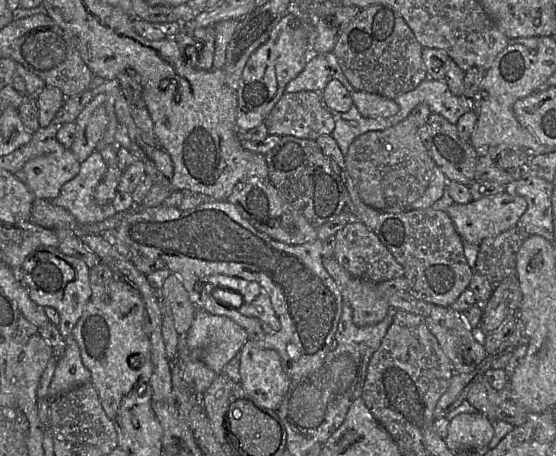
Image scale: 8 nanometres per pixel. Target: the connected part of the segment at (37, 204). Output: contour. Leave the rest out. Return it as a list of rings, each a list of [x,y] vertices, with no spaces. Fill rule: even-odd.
[[[35,198],[29,221],[47,229],[66,229],[80,235],[95,234],[113,242],[114,230],[118,227],[120,213],[101,222],[80,224],[76,218],[63,207],[53,204],[51,201]]]

